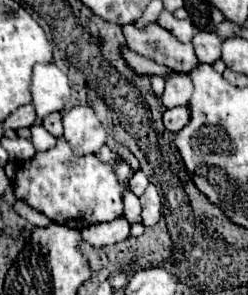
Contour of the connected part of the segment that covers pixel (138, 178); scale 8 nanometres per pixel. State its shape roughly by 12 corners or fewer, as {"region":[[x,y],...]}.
{"region":[[136,171],[130,179],[130,191],[140,197],[148,187],[148,177]]}

